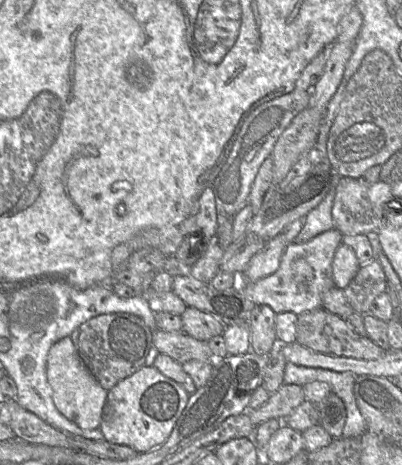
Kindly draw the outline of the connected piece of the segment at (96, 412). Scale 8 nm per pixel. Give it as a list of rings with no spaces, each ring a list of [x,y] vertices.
[[[64,337],[50,347],[47,357],[47,380],[52,388],[54,405],[65,418],[82,430],[99,428],[107,391],[84,365],[70,337]]]

